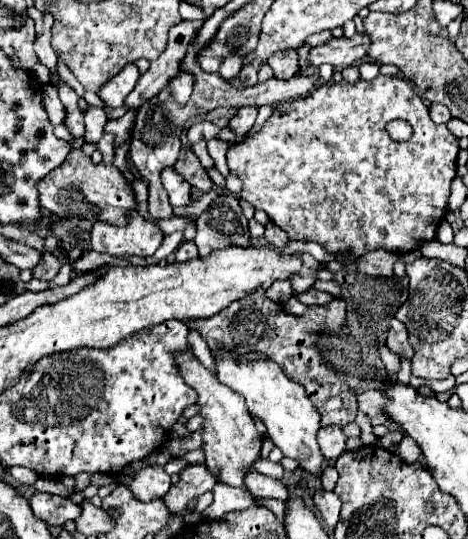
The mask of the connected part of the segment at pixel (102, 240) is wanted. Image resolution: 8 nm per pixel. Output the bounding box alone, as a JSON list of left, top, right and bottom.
[90,211,164,257]

